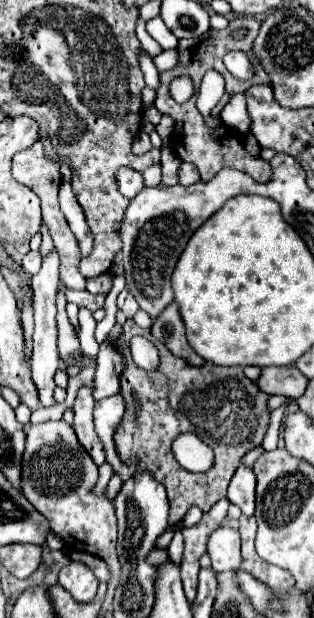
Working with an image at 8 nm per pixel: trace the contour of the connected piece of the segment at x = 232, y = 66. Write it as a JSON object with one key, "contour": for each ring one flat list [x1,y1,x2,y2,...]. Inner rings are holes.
{"contour":[[228,52,223,63,228,72,238,79,248,80,255,74,254,67,244,52]]}

